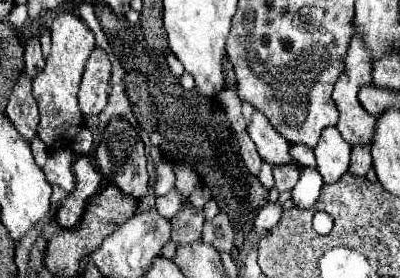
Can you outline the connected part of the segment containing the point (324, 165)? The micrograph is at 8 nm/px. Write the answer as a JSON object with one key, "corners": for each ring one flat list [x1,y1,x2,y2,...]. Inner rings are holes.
{"corners":[[334,127,322,131,314,155,318,161,316,169,322,175,324,183,336,183,348,171,350,149,352,147,338,135,338,131,334,131]]}

